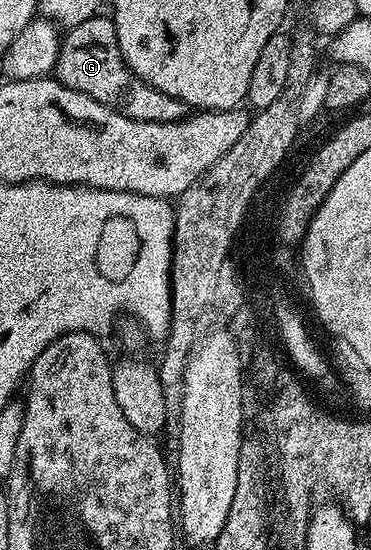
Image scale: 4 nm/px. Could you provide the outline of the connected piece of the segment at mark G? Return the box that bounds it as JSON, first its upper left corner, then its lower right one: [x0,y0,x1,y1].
[55,17,187,122]

